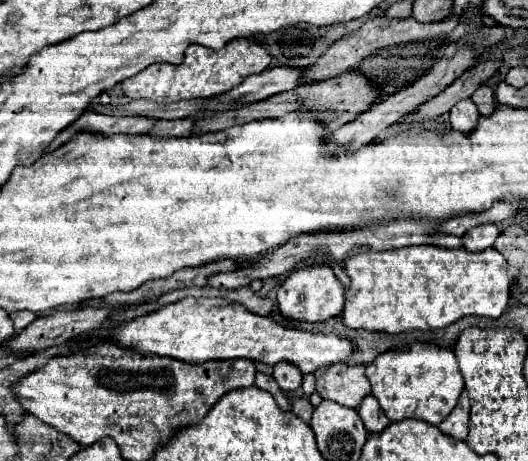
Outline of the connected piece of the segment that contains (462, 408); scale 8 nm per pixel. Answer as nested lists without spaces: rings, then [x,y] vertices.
[[[462,392],[460,402],[456,404],[456,408],[450,412],[450,416],[438,426],[440,432],[458,438],[458,440],[466,440],[468,436],[468,418],[470,418],[470,400],[468,394]]]

